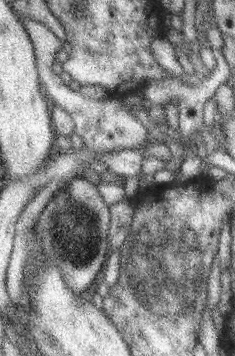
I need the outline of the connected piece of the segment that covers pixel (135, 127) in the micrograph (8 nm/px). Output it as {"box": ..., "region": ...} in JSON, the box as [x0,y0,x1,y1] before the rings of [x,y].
{"box":[22,18,148,154],"region":[[[29,18],[22,19],[22,21],[28,28],[29,35],[31,35],[34,43],[37,71],[40,76],[41,87],[44,88],[44,95],[49,98],[49,101],[55,107],[62,109],[69,115],[74,133],[80,137],[85,148],[92,149],[96,154],[117,152],[121,149],[139,150],[147,142],[148,131],[127,110],[128,106],[120,102],[119,96],[111,95],[111,98],[107,100],[85,98],[78,91],[75,92],[68,85],[65,85],[60,80],[60,76],[51,69],[55,53],[62,48],[59,47],[59,45],[62,45],[62,41],[59,41],[57,36],[49,31],[49,28],[45,27],[44,24],[37,23]]]}

